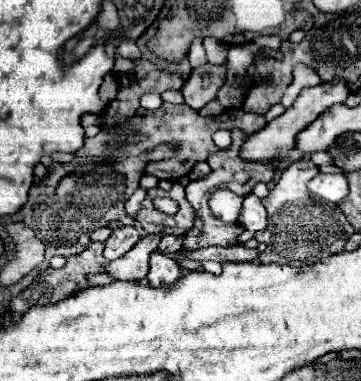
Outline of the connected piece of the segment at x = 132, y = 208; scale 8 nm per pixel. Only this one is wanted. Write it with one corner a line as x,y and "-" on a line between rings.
138,189
138,191
135,191
134,195
130,197
130,201
126,203
126,213
128,213
128,215
136,215
138,209
140,209
140,201
142,201
146,195
147,191
144,191
144,189

